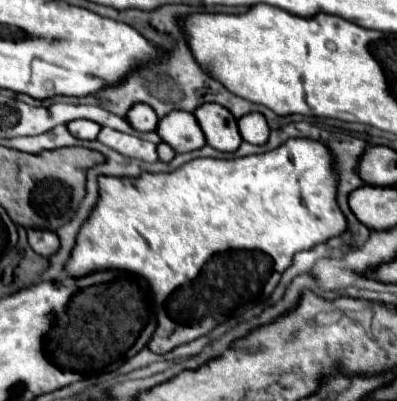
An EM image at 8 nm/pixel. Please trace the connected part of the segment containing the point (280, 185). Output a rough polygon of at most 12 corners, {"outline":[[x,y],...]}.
{"outline":[[288,139],[98,177],[66,275],[128,271],[162,355],[346,229]]}

